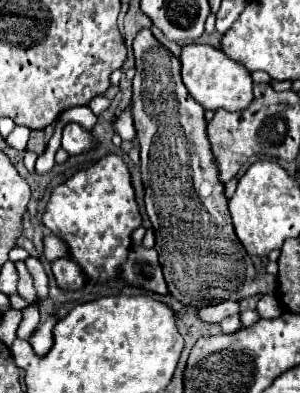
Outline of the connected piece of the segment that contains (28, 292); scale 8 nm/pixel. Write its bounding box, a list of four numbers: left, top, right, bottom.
[16,262,37,302]

